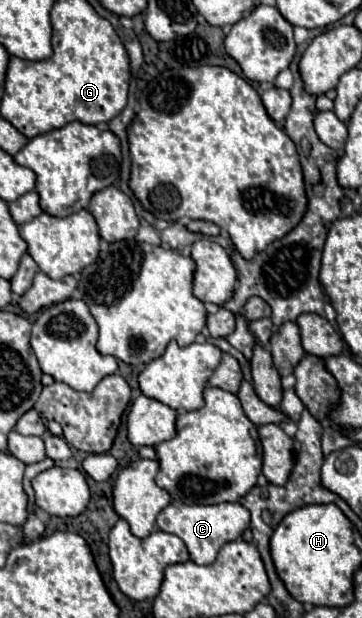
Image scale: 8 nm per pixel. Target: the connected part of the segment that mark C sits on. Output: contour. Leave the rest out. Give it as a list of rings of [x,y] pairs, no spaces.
[[[221,503],[221,505],[183,505],[183,507],[175,507],[175,505],[167,505],[159,517],[157,517],[157,527],[165,533],[173,533],[177,535],[187,551],[193,563],[199,565],[209,565],[215,561],[217,551],[221,549],[221,545],[235,541],[237,537],[241,537],[241,533],[249,527],[249,513],[247,509],[243,509],[243,505],[239,503]]]

